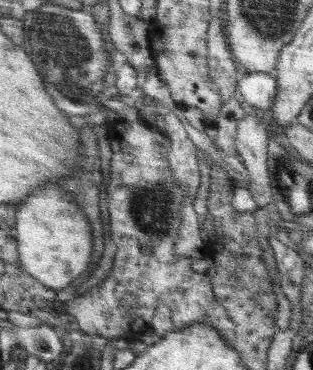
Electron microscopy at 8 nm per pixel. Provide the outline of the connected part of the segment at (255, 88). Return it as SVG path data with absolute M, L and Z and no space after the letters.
M243 72L236 84L236 91L243 96L243 99L253 107L257 107L259 112L270 109L273 105L277 91L277 80L274 72Z

